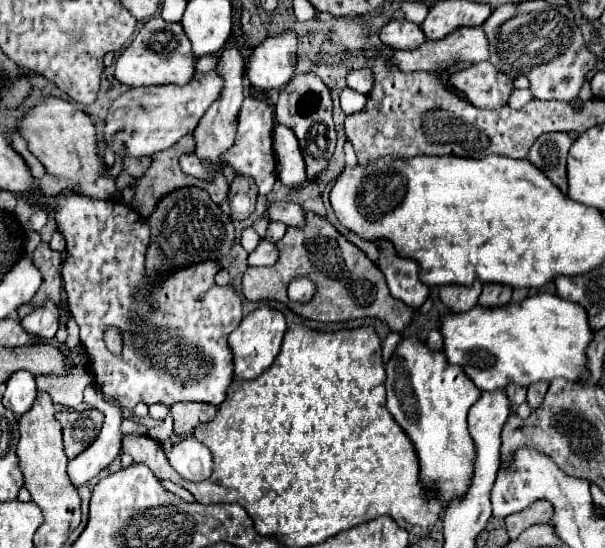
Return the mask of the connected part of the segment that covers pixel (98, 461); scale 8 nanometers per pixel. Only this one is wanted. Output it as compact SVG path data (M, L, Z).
M93 384L85 390L83 400L91 408L101 410L105 414L105 422L103 422L103 428L101 428L97 440L83 454L69 460L67 474L69 474L71 482L73 482L73 486L81 486L81 484L89 482L103 468L107 468L113 462L113 458L119 454L121 438L123 438L121 430L119 430L119 426L123 422L123 416L121 416L121 410L119 410L117 404L105 402L103 394Z

